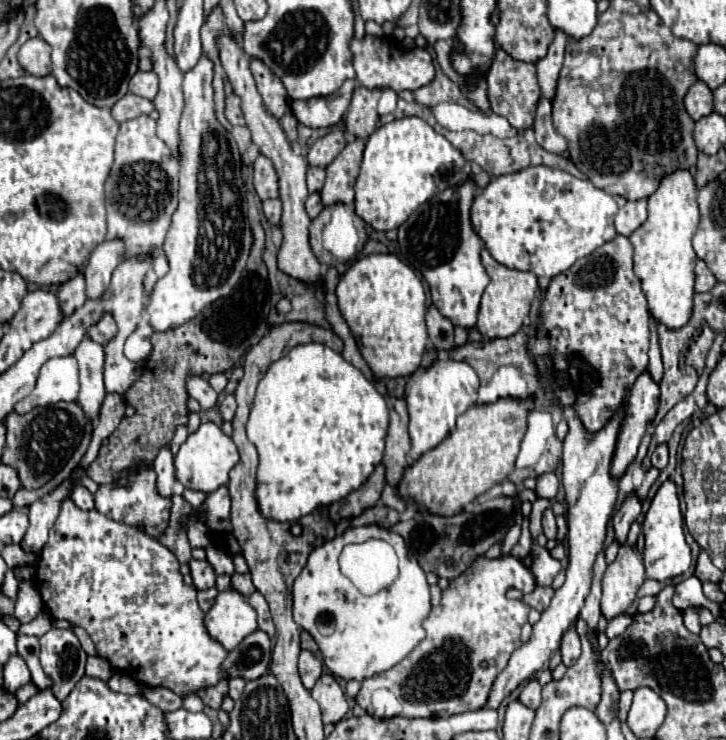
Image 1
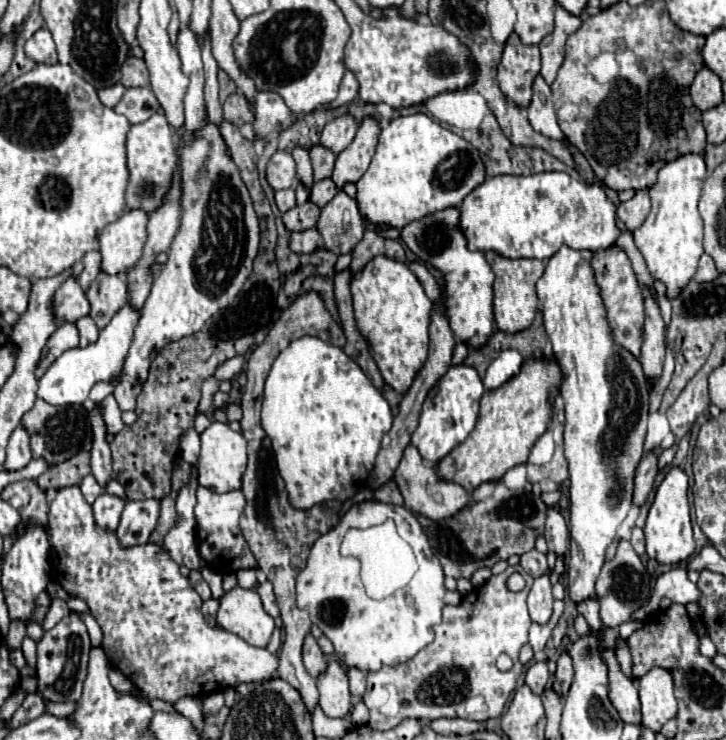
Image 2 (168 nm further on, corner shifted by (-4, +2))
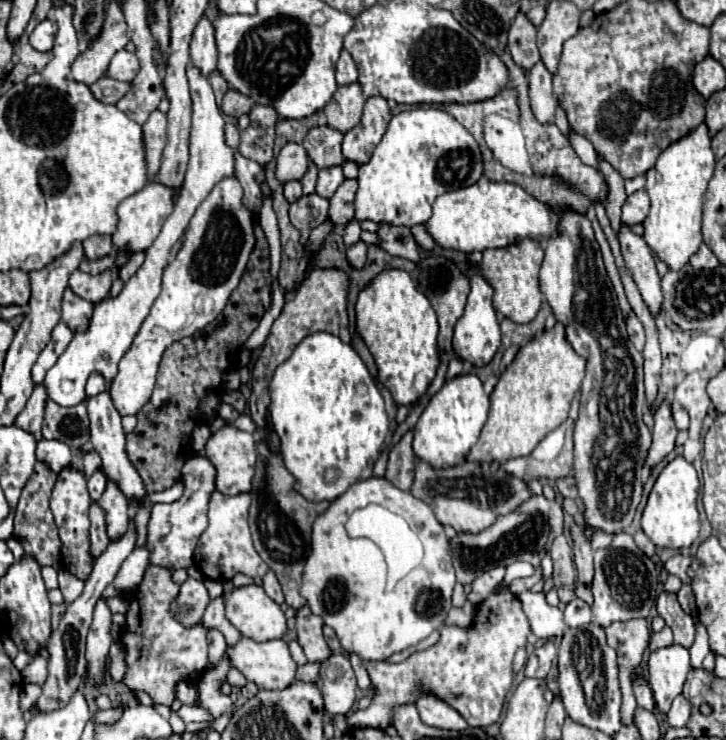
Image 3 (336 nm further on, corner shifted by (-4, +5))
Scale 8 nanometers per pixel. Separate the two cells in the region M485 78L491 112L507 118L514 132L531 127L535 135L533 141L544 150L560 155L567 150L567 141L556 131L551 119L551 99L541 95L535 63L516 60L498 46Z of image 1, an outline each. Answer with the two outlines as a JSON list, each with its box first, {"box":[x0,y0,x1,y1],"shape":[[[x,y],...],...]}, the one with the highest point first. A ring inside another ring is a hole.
[{"box":[485,46,541,132],"shape":[[[498,46],[485,78],[491,112],[507,118],[514,132],[531,127],[534,123],[536,104],[541,96],[535,63],[516,60]]]},{"box":[531,96,567,155],"shape":[[[540,96],[531,128],[535,135],[533,141],[542,146],[544,150],[560,155],[567,150],[567,141],[556,131],[551,119],[551,99]]]}]

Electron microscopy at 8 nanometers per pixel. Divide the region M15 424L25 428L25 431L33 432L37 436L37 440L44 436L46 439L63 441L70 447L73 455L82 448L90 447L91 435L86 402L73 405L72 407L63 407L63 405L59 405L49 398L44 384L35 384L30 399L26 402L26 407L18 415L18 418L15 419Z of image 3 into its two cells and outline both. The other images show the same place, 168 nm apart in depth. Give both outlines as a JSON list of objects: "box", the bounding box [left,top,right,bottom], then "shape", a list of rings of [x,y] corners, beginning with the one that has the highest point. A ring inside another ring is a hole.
[{"box":[15,384,48,440],"shape":[[[35,384],[30,399],[26,402],[26,407],[15,419],[15,424],[25,428],[25,431],[33,432],[37,436],[37,440],[40,440],[43,436],[41,435],[41,428],[48,398],[46,386],[44,384]]]},{"box":[41,398,91,455],"shape":[[[48,398],[41,435],[46,439],[63,441],[68,447],[70,447],[73,455],[82,448],[90,447],[91,435],[86,402],[79,403],[79,405],[73,405],[72,407],[63,407],[63,405],[59,405],[55,401],[52,401],[52,399]]]}]

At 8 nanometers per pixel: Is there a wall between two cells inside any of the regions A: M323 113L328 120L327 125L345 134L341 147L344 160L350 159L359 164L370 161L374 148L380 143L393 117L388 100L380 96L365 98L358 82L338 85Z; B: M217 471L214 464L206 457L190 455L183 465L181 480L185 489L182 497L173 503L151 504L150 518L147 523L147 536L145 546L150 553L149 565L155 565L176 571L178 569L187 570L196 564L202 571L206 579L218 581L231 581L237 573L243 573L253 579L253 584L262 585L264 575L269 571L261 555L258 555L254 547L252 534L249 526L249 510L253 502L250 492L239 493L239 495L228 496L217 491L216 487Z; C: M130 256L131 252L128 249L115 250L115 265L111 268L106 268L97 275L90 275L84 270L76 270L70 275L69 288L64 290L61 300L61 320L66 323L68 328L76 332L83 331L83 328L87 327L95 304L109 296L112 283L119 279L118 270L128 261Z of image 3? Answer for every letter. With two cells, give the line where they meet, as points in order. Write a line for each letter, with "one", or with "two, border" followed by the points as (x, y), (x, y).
A: two, border (367, 98), (362, 107), (360, 120), (345, 134)
B: two, border (216, 491), (209, 498), (206, 513), (208, 521), (193, 550), (193, 561), (195, 563)
C: two, border (69, 288), (82, 297), (94, 304)

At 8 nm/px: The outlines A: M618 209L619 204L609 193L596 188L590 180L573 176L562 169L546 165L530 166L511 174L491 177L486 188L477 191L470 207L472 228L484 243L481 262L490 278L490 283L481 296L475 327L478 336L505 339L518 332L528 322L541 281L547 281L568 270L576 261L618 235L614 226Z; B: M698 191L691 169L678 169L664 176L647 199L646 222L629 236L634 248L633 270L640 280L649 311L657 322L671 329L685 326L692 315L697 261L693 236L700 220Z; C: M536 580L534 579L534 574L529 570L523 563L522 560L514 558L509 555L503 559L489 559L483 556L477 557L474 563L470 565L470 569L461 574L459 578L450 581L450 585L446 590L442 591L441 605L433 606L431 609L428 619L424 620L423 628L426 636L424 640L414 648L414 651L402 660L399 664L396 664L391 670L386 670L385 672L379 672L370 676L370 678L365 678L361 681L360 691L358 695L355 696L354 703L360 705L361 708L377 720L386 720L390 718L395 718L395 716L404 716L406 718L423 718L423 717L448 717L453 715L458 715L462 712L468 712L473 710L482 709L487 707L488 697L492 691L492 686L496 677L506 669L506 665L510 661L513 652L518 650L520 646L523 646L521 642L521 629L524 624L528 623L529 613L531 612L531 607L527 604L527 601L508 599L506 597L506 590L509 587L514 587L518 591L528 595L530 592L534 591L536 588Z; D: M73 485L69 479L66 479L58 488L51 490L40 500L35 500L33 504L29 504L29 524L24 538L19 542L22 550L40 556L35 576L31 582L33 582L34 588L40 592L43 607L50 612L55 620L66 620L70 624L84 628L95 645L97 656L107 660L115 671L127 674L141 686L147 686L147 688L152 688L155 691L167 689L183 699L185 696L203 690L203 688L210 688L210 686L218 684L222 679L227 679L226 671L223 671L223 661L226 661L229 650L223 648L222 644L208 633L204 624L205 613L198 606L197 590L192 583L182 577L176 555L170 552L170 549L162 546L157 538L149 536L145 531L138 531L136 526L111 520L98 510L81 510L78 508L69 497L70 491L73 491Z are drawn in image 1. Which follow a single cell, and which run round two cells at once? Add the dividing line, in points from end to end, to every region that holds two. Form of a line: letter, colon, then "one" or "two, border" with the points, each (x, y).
A: two, border (484, 247), (500, 263), (515, 269), (531, 271), (541, 280)
B: one
C: one
D: two, border (68, 497), (61, 502), (40, 555)

